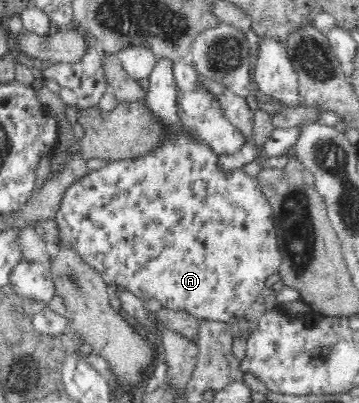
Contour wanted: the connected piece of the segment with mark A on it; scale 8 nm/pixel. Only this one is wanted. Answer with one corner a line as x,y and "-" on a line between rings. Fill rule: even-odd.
158,58
158,62
153,66
152,73
149,75
149,89
145,103
152,113
155,113
164,119
169,128
169,139
163,147
143,155
143,157
127,158
120,160
111,160
97,169
90,171
77,183
73,183
71,187
60,199
59,207
56,209
56,220
59,224
59,232
63,244
71,245
71,249
75,250
76,256
93,269
97,270
101,277
107,283
109,291
115,292
116,289
125,289
133,293
136,297
143,299
144,297
155,297
163,303
163,307
171,307
171,309
185,309
191,315
199,317
199,319
221,321
223,323
233,324
239,317
249,317
253,313
253,309
258,304
258,297
265,290
265,281
269,275
275,273
276,269
282,261
282,255
279,254
279,247
276,238
274,226
273,208
267,199
267,196
261,191
258,179
254,176
249,176
243,172
242,168
237,168
231,171
219,171
216,166
217,154
205,144
199,141
192,141
190,137
182,135
178,131
181,125
177,82
175,82
175,74
173,74
174,61
169,58

